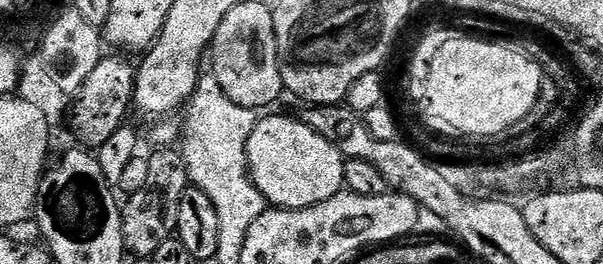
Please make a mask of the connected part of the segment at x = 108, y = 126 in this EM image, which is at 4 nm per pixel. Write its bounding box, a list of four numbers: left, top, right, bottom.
[68,51,136,151]

